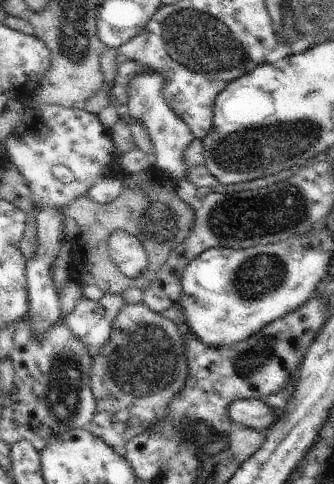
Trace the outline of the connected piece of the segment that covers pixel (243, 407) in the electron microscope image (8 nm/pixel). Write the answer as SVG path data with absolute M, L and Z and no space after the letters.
M240 399L228 406L228 416L232 424L242 428L266 430L276 422L276 412L260 400Z

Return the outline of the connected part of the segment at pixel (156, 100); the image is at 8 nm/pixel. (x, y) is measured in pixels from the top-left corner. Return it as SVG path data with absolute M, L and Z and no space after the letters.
M156 70L142 72L136 78L132 78L128 84L128 104L125 105L128 114L124 116L124 119L129 122L142 122L142 126L148 130L155 148L156 168L178 181L186 179L186 174L188 174L188 167L184 164L184 152L192 144L195 136L188 124L162 98L164 82L166 80Z

